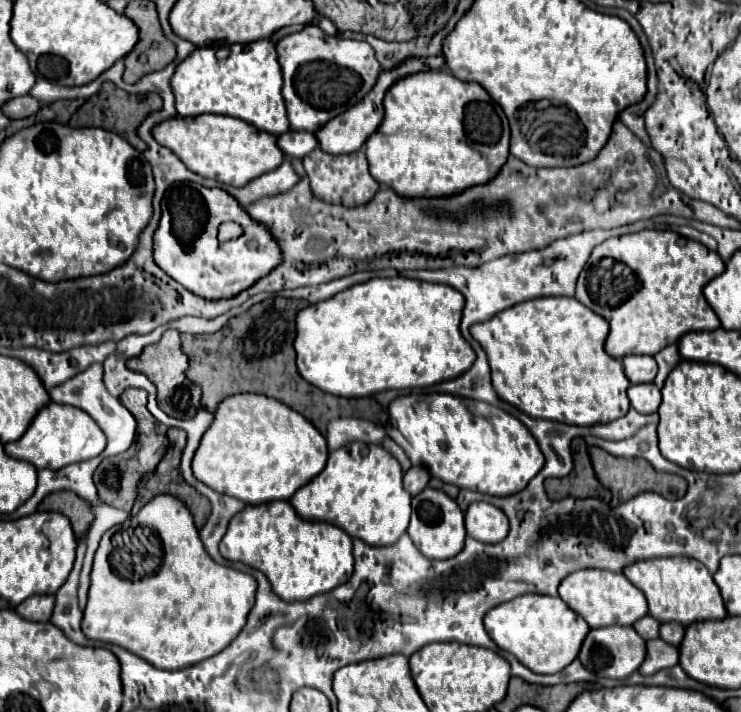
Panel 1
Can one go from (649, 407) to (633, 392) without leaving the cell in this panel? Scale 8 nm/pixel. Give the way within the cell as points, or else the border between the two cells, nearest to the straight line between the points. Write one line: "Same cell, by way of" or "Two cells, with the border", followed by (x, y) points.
Same cell, by way of (651, 403)

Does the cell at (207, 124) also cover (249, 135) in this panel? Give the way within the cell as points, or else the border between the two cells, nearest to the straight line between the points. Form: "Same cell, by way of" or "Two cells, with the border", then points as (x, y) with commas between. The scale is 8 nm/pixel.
Same cell, by way of (247, 133)

